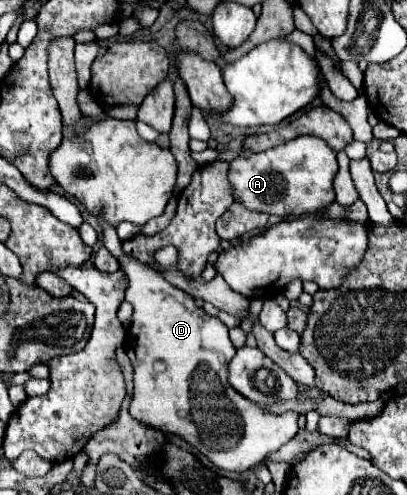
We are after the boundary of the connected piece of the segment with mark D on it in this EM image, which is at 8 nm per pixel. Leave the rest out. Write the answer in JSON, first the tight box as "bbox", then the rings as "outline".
{"bbox":[95,214,301,472],"outline":[[[99,214],[95,220],[103,230],[105,248],[119,260],[121,270],[129,280],[129,288],[125,290],[125,300],[131,302],[135,310],[133,324],[127,330],[127,336],[123,342],[123,348],[135,368],[135,376],[133,376],[135,388],[133,388],[133,400],[129,406],[131,416],[157,430],[179,434],[191,446],[195,446],[201,454],[205,454],[215,466],[229,472],[245,472],[255,464],[263,462],[267,454],[287,444],[299,432],[297,420],[301,412],[289,410],[279,416],[265,414],[259,410],[257,404],[233,392],[233,388],[229,388],[229,382],[227,382],[227,364],[237,350],[229,340],[227,326],[219,318],[207,316],[203,308],[197,308],[191,296],[185,296],[185,292],[181,292],[179,288],[173,288],[173,284],[169,284],[157,270],[125,254],[121,250],[123,242],[119,240],[115,228],[103,218],[103,214]]]}

